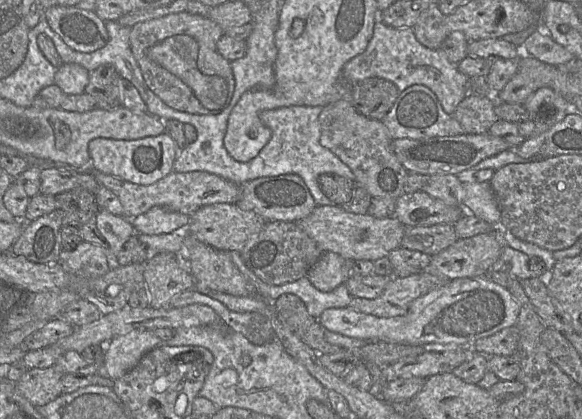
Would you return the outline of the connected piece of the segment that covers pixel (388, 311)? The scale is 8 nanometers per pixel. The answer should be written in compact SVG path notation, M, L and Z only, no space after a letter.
M425 271L406 278L392 277L379 297L352 297L349 307L383 318L403 316L415 299L444 286L449 281L452 280Z

